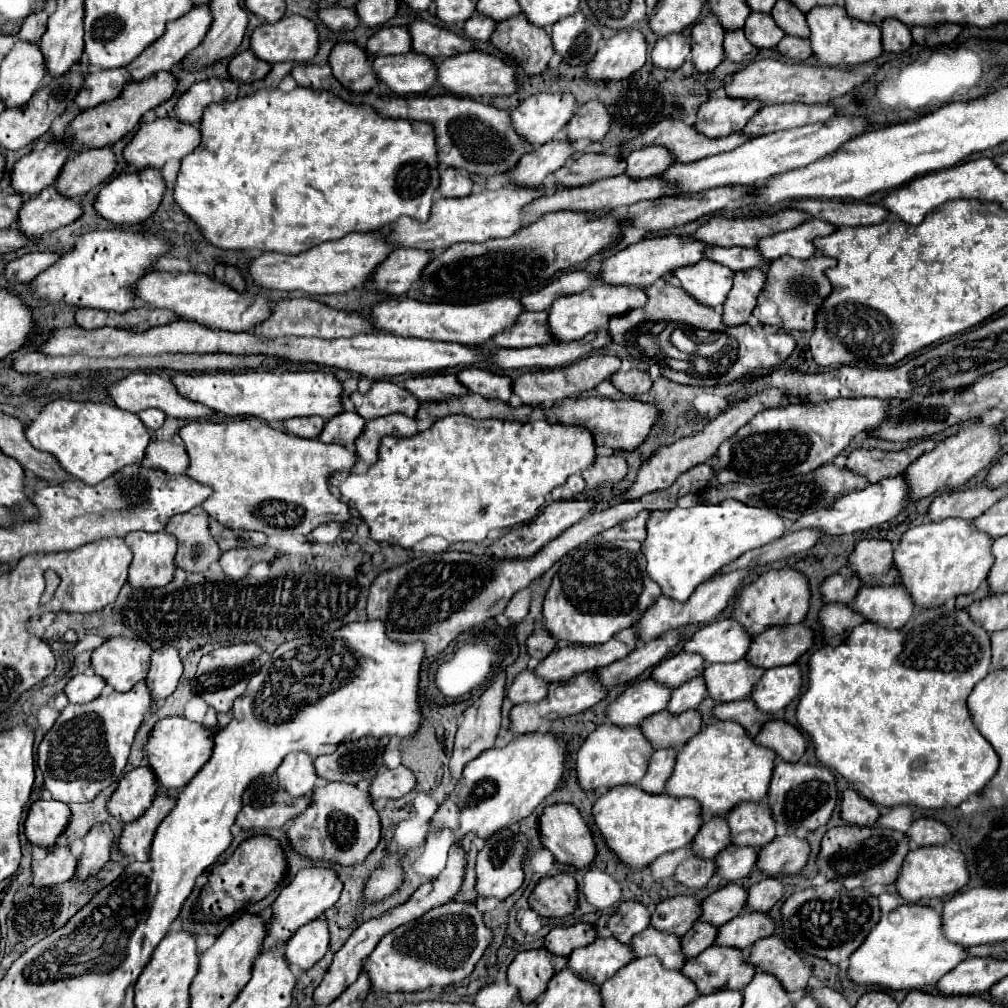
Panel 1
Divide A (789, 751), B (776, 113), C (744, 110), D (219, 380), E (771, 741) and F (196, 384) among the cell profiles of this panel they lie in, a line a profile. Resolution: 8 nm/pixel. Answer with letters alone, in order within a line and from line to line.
A E
B
C
D F

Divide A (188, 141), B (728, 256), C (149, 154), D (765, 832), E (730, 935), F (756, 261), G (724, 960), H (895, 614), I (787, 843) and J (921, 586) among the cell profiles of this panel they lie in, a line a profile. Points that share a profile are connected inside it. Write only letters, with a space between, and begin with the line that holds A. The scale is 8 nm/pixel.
A C
B F
D
E
G
H
I
J

